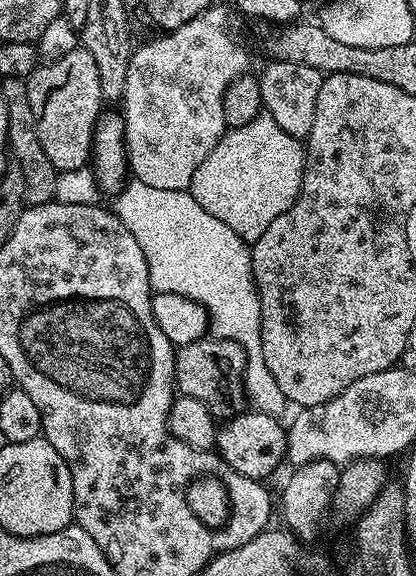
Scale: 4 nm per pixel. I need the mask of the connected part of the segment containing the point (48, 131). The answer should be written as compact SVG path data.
M77 45L65 55L57 55L41 62L27 76L27 80L38 141L42 141L46 157L50 157L50 165L57 173L85 166L93 150L93 134L96 122L102 115L100 103L104 99L98 64L92 54Z

